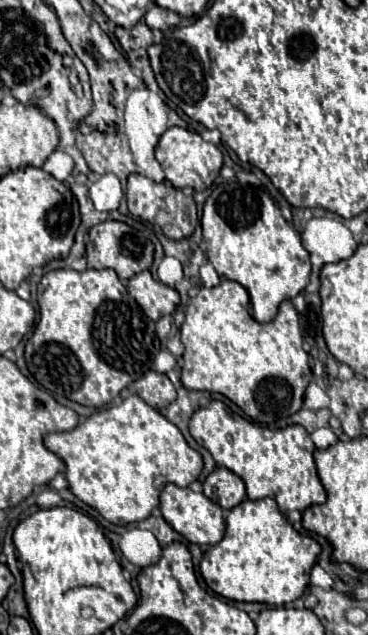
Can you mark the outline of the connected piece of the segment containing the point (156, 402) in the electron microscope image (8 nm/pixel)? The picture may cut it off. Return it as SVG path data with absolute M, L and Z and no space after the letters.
M148 371L138 381L130 383L128 391L132 395L138 395L140 399L144 399L154 409L164 409L176 399L176 389L170 383L170 379L166 375L154 373L154 371Z

